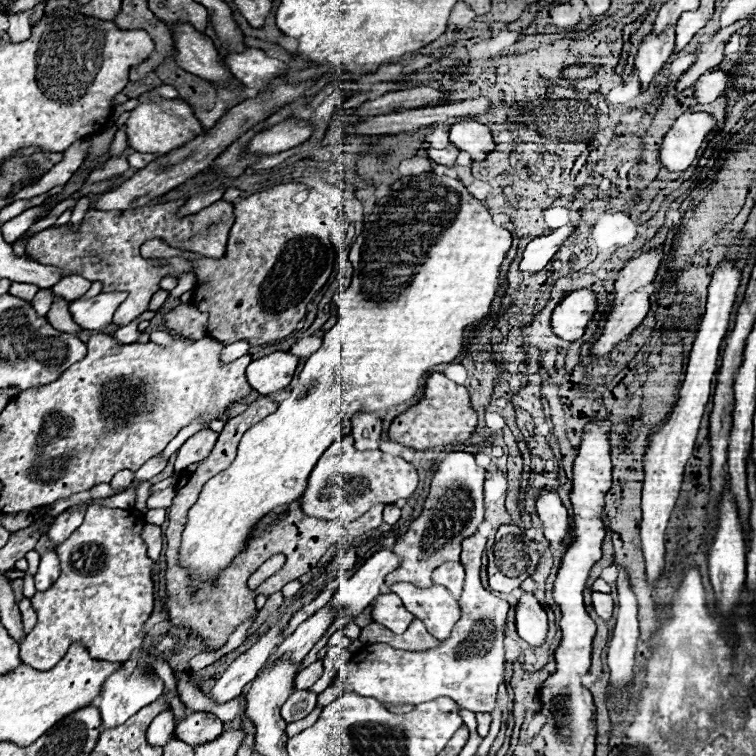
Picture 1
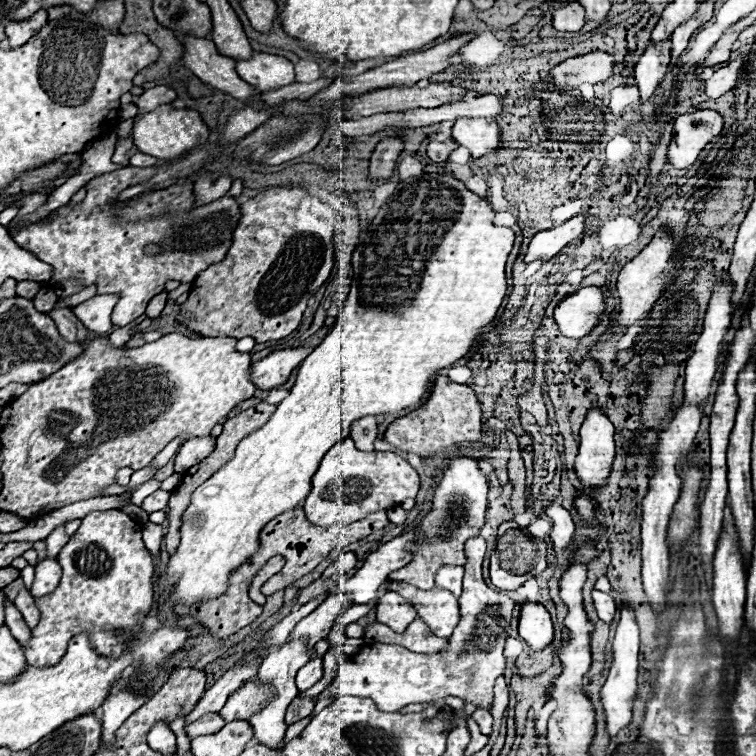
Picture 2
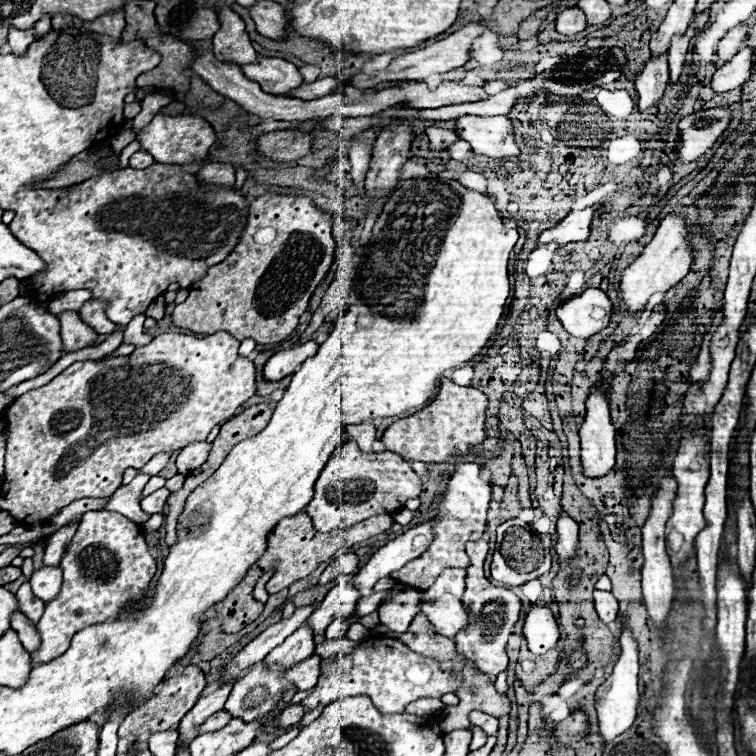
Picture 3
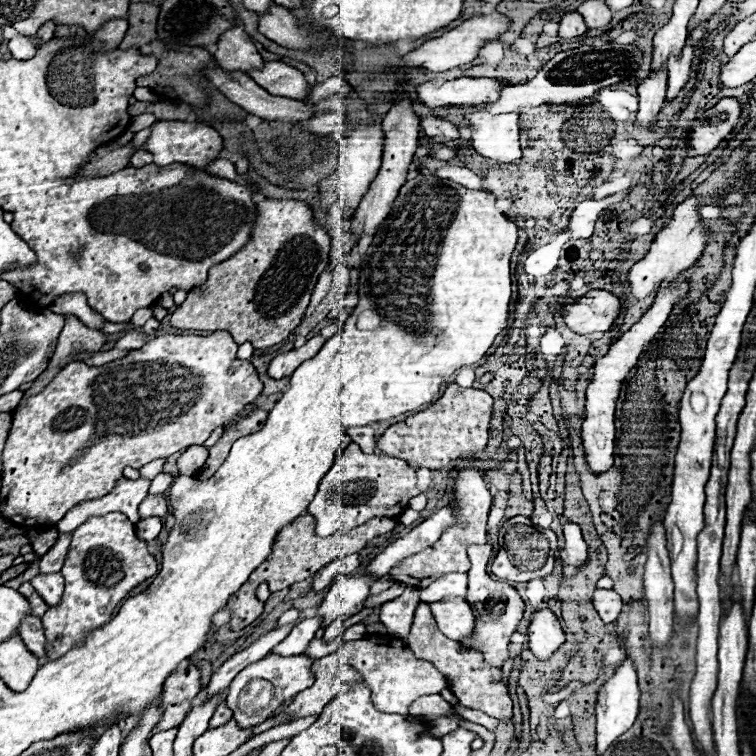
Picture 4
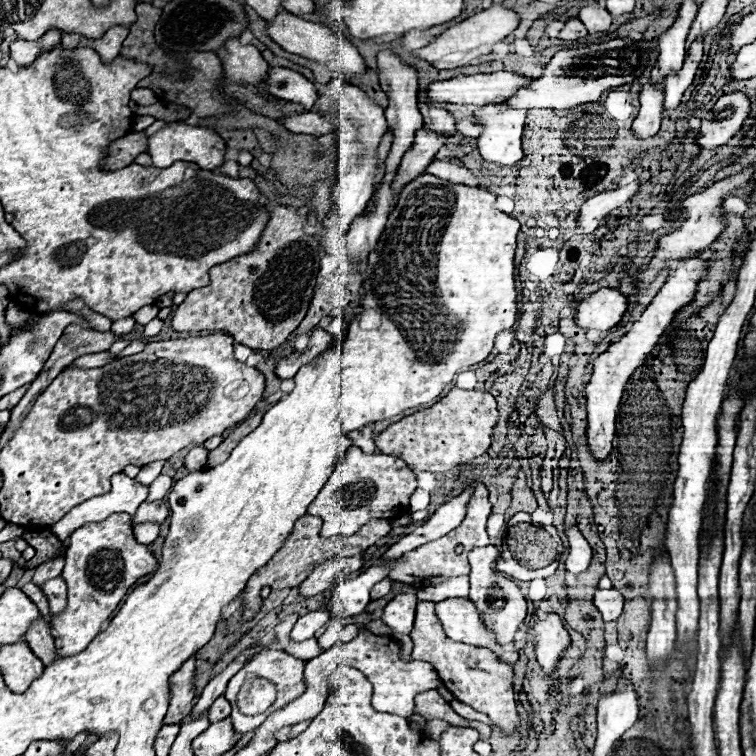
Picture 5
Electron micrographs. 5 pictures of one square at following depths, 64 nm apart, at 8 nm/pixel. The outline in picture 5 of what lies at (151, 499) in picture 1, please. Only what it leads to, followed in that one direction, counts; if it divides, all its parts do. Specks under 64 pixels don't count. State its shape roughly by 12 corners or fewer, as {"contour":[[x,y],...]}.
{"contour":[[164,500],[142,502],[132,526],[162,524],[170,514]]}

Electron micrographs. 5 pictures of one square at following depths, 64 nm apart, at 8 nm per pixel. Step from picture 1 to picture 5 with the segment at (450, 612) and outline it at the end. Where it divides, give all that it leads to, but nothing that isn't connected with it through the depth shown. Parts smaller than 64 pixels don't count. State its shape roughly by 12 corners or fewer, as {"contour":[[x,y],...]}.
{"contour":[[468,598],[438,602],[448,638],[490,648],[508,664],[514,643],[499,645]]}

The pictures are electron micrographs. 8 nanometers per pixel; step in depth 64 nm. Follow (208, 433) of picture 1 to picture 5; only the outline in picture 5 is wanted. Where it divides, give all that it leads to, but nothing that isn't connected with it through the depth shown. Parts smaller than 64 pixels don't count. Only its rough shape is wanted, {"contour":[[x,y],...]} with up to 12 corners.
{"contour":[[196,446],[188,452],[184,466],[196,472],[208,462],[208,450]]}

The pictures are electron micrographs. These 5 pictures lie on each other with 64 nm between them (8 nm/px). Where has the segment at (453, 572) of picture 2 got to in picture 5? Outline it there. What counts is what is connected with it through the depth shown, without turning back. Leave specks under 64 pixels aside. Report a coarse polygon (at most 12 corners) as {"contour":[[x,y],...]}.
{"contour":[[468,576],[420,588],[418,600],[468,598]]}

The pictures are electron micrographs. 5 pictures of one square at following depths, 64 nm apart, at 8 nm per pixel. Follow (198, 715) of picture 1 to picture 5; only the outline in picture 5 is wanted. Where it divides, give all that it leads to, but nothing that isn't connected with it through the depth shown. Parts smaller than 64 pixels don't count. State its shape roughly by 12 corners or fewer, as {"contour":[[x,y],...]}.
{"contour":[[224,696],[216,702],[208,710],[208,720],[218,720],[230,716],[230,702]]}

